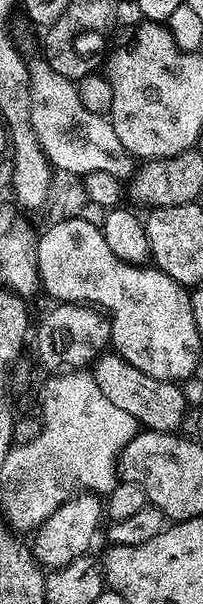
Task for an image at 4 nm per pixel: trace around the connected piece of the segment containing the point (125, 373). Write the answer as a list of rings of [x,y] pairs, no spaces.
[[[115,353],[101,354],[95,360],[94,378],[98,389],[107,397],[116,408],[130,413],[130,417],[136,419],[141,428],[150,431],[170,431],[175,432],[176,427],[184,419],[186,404],[184,401],[184,391],[175,382],[167,383],[161,379],[150,377],[142,373],[142,369],[134,369],[130,361],[126,361],[121,355]]]

